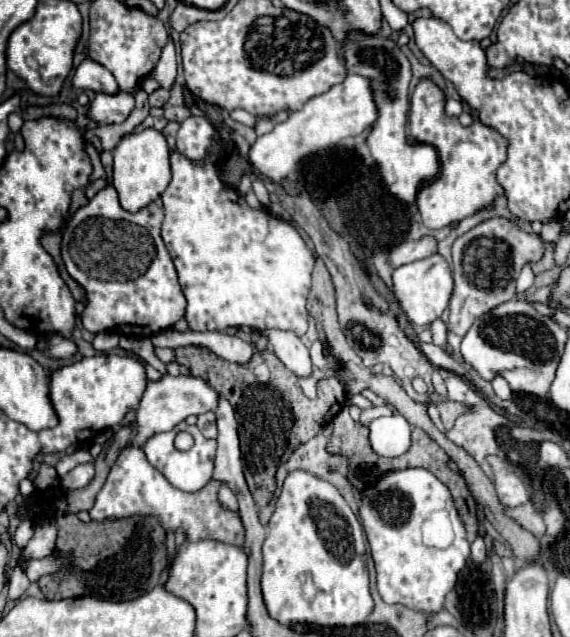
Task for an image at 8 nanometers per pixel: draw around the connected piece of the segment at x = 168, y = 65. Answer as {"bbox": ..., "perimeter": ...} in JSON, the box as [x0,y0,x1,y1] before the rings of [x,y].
{"bbox":[152,39,176,89],"perimeter":[[[168,39],[168,43],[162,49],[160,61],[152,71],[152,77],[160,83],[160,87],[170,89],[174,85],[176,79],[176,49],[174,49],[174,41]]]}

